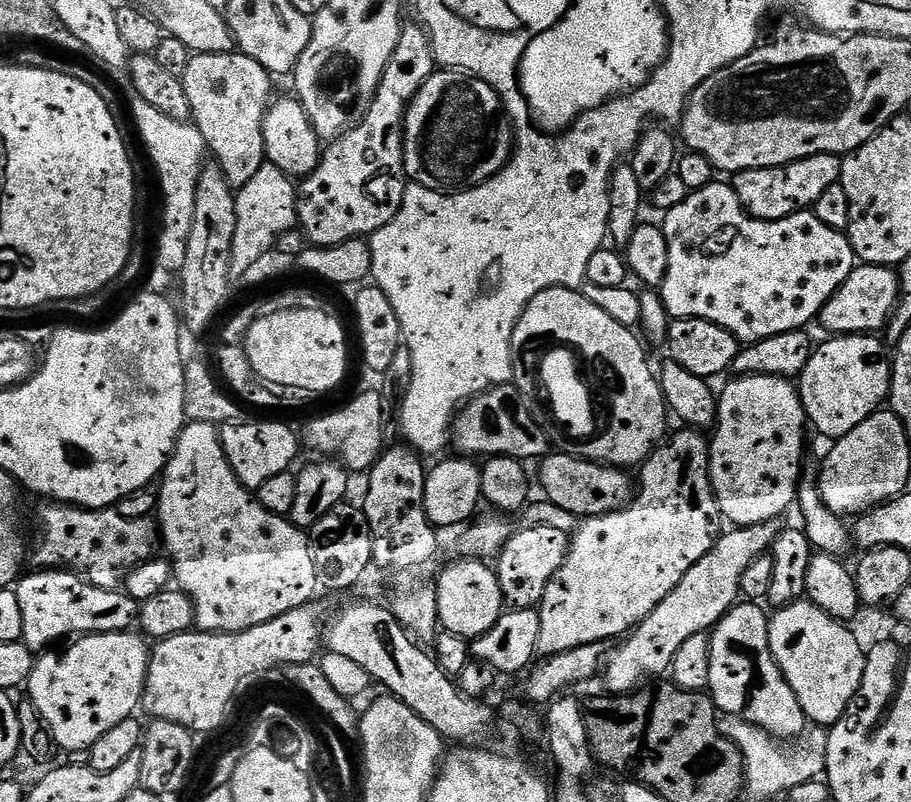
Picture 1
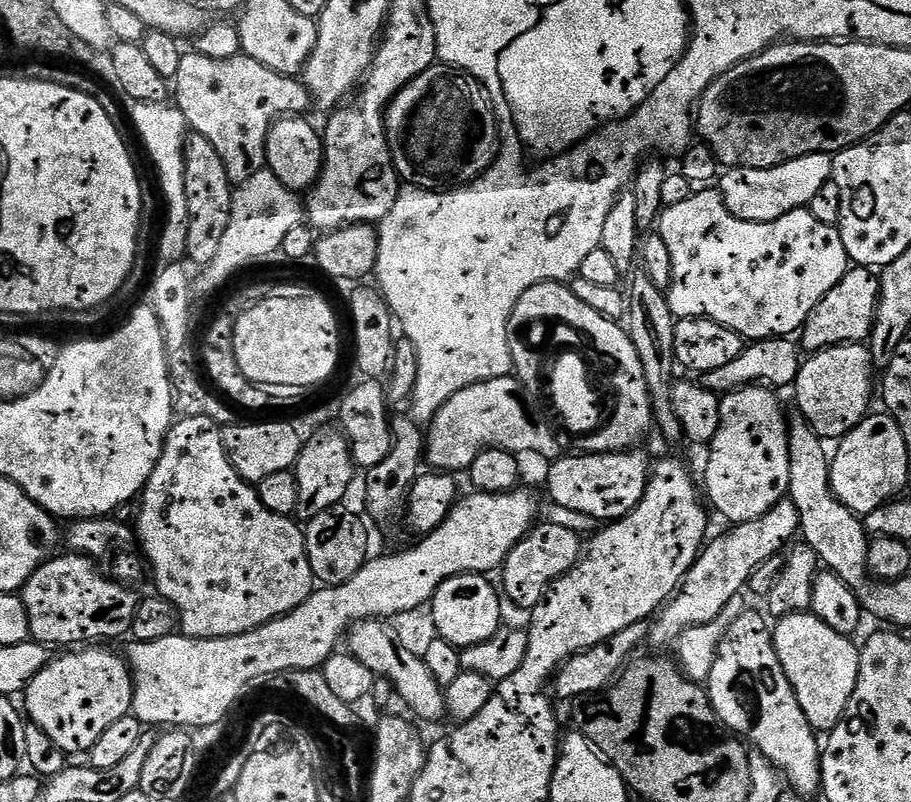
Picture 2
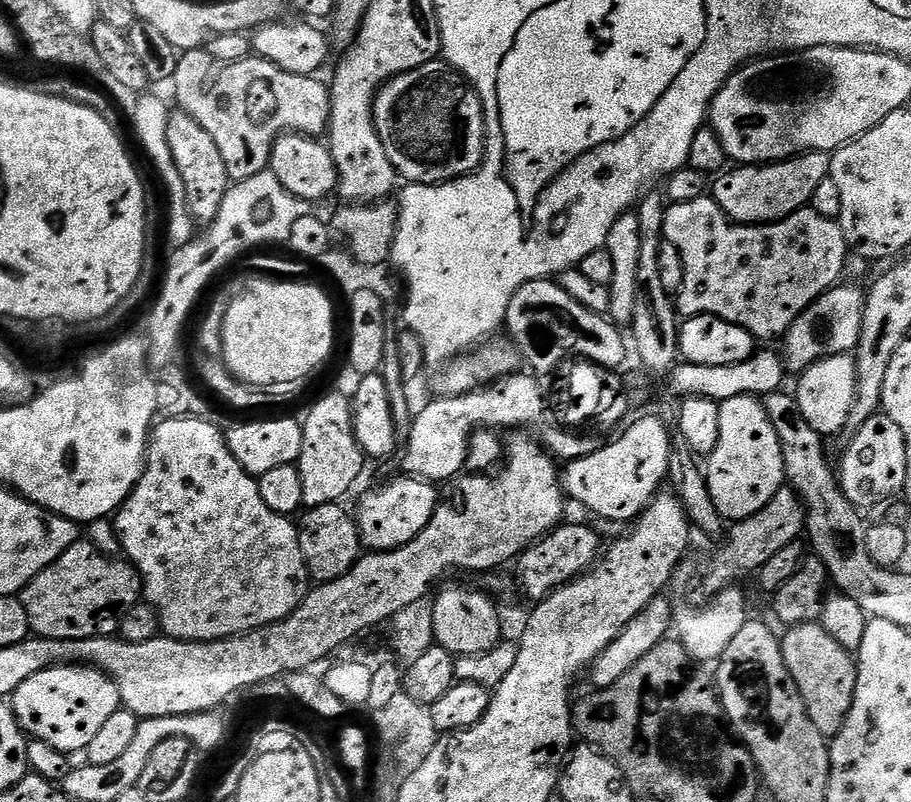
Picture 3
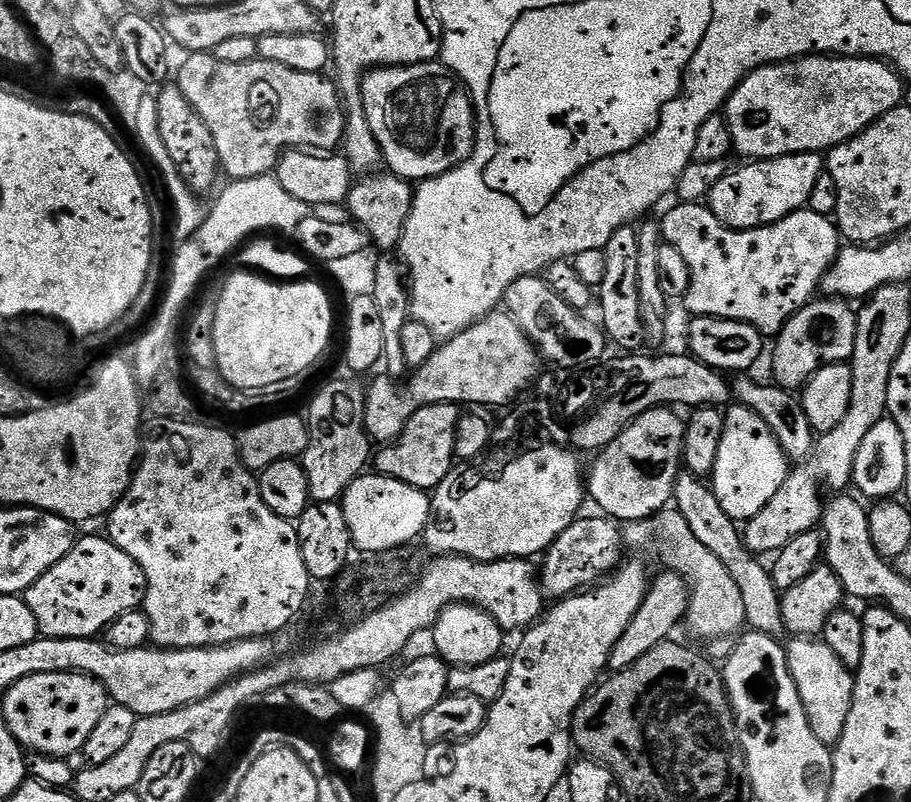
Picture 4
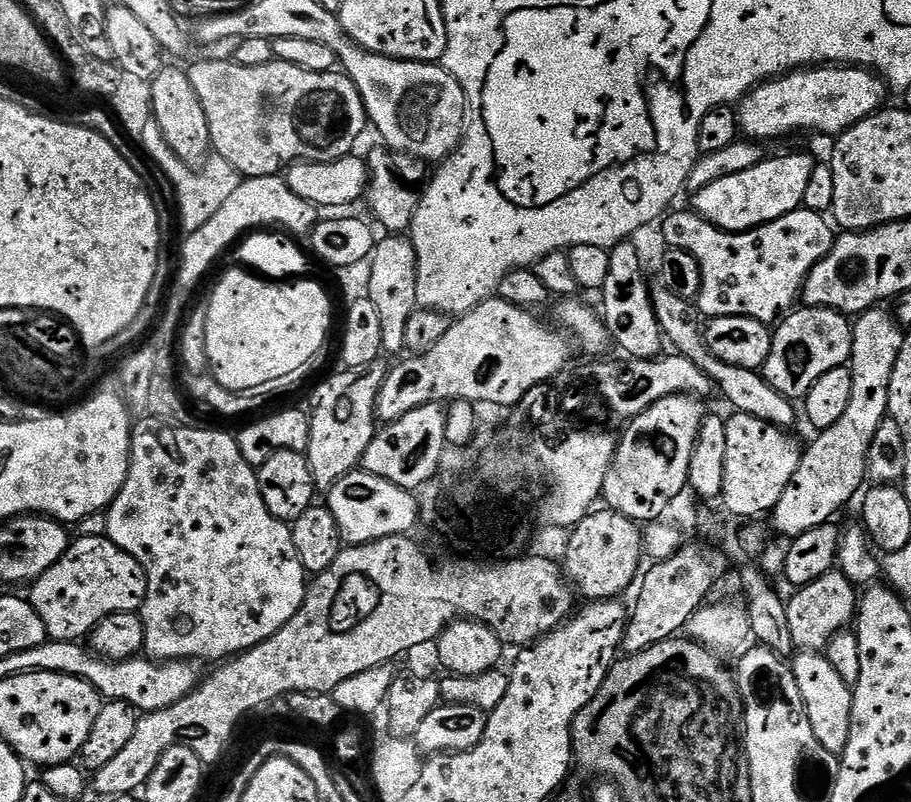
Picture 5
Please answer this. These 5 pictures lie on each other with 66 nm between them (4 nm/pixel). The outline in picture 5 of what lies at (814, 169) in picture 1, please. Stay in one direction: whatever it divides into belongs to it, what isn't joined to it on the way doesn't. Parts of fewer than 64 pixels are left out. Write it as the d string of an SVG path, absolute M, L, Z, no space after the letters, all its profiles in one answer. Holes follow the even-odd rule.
M800 152L773 160L765 158L750 170L742 170L742 174L730 174L730 178L718 178L710 186L702 186L691 197L691 207L703 220L724 232L749 232L801 208L813 167L814 160Z

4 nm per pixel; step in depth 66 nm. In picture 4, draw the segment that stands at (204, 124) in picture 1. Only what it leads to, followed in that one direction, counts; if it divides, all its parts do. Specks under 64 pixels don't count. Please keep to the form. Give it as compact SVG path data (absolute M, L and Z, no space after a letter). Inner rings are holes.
M211 52L183 57L178 83L190 106L206 122L218 146L218 158L229 181L269 175L286 150L315 150L328 154L344 142L348 118L340 89L327 75L290 70L261 60L227 64Z

